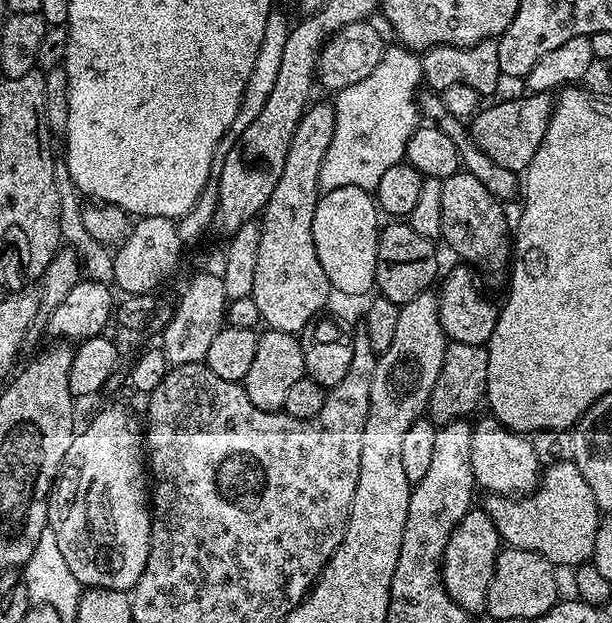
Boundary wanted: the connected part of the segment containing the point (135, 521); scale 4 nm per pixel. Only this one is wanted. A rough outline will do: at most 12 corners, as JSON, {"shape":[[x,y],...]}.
{"shape":[[107,406],[47,502],[80,586],[130,591],[151,547],[145,430]]}

